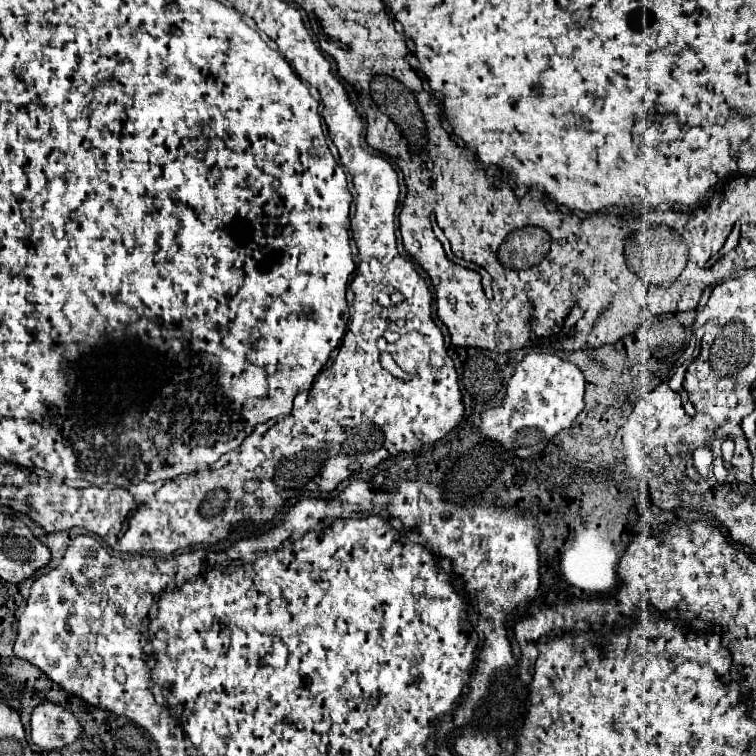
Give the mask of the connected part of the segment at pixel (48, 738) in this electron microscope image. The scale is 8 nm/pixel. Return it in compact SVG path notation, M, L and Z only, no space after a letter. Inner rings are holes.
M45 701L32 713L32 741L43 750L62 749L76 741L80 733L80 719L60 704Z

